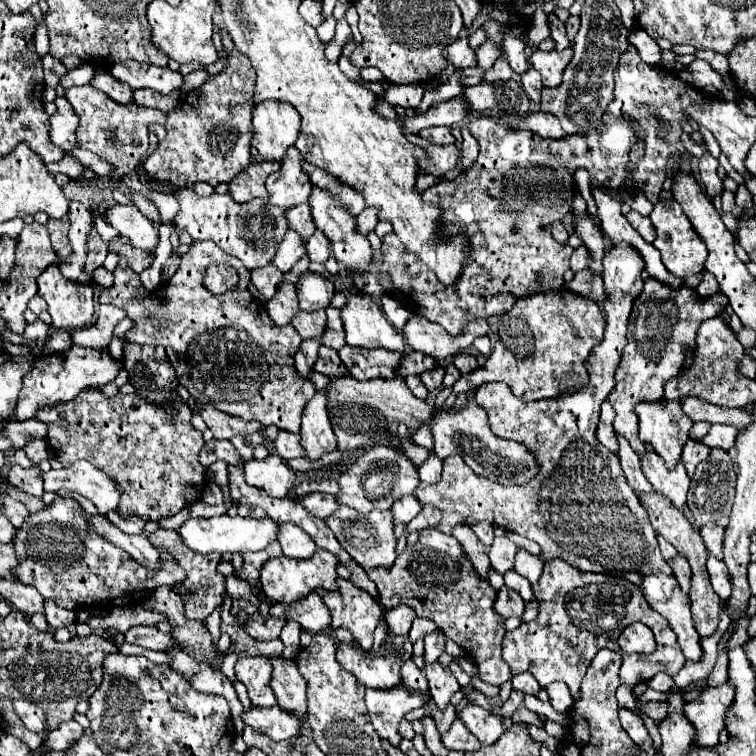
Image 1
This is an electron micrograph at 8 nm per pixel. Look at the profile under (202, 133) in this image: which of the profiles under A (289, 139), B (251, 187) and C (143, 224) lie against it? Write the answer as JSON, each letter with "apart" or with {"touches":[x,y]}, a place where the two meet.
{"A":{"touches":[251,125]},"B":{"touches":[238,173]},"C":"apart"}

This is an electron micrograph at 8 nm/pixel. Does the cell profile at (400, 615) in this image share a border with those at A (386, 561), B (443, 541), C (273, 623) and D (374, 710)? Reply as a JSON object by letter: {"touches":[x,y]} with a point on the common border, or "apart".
{"A":"apart","B":{"touches":[404,604]},"C":"apart","D":"apart"}

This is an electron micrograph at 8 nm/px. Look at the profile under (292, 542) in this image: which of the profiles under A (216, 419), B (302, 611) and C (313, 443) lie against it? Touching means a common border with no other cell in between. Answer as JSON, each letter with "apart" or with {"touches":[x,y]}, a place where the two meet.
{"A":"apart","B":"apart","C":"apart"}

